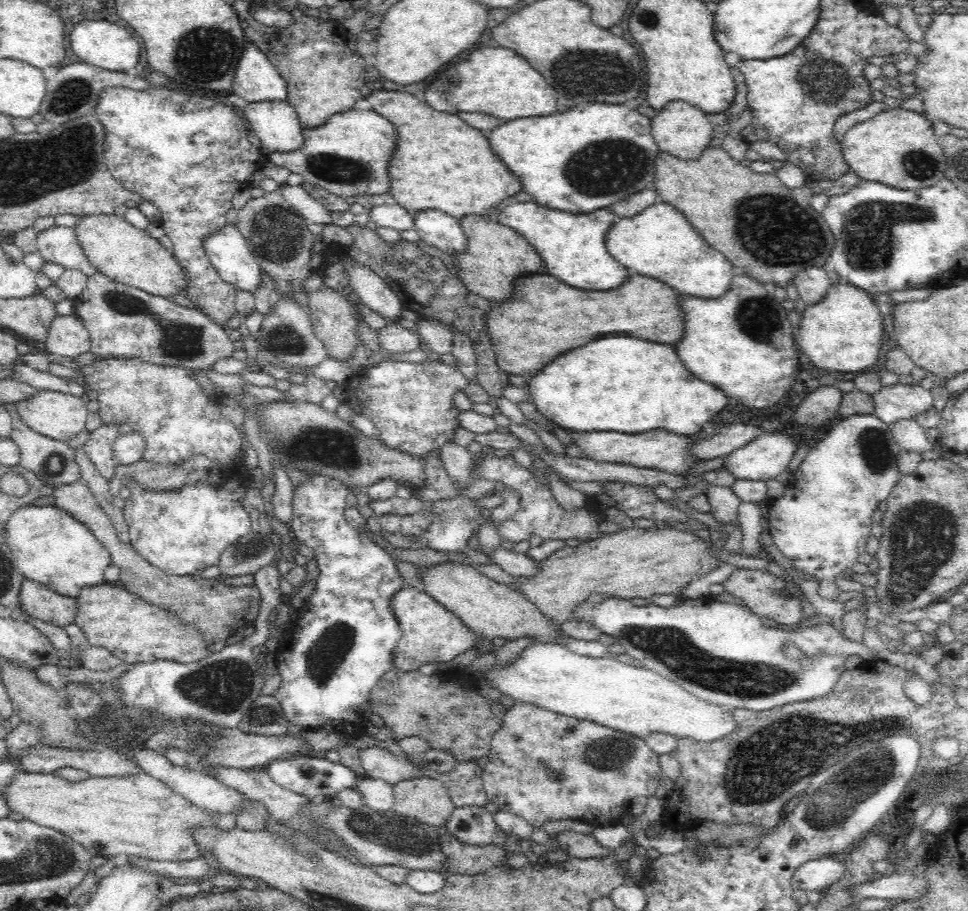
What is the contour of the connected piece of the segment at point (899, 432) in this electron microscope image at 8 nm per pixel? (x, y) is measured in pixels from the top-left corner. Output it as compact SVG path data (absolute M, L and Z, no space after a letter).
M900 418L890 423L889 427L894 433L896 442L904 450L915 450L922 453L939 445L937 442L930 443L926 439L926 429L922 428L914 418Z

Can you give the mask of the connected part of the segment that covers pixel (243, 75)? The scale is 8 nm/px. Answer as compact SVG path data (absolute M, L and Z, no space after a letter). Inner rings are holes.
M249 39L246 40L246 46L238 60L228 96L230 94L242 103L288 98L286 81L264 52Z

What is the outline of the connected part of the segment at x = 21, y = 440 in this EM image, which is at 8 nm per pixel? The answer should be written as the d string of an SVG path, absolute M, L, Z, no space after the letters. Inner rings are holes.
M13 402L2 404L4 404L4 407L10 412L10 417L12 418L12 426L14 426L14 428L10 437L20 449L20 465L33 471L34 474L38 475L38 477L48 484L68 484L81 478L82 472L75 460L75 450L70 447L66 441L54 440L32 430L32 428L22 420Z

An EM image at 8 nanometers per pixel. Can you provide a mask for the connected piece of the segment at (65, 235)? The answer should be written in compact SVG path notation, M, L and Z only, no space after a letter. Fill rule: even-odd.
M55 224L37 234L37 253L43 262L62 265L64 269L76 269L92 276L98 269L90 265L84 249L76 239L76 226L58 226Z

